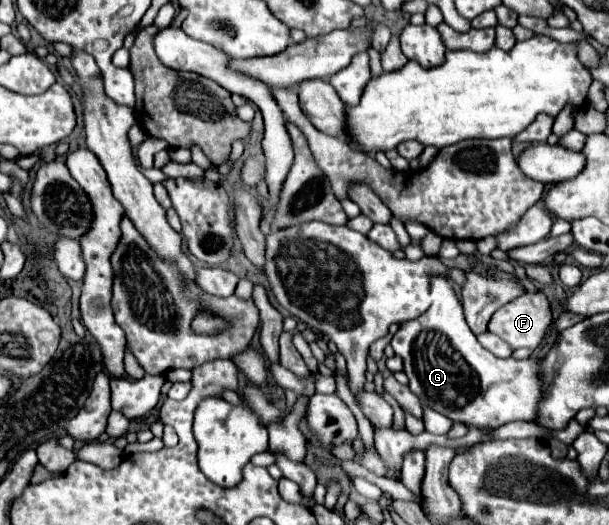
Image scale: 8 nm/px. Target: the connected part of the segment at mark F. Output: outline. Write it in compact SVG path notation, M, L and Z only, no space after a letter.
M525 292L499 308L489 320L489 332L503 338L513 350L537 348L553 322L549 300L543 292Z

